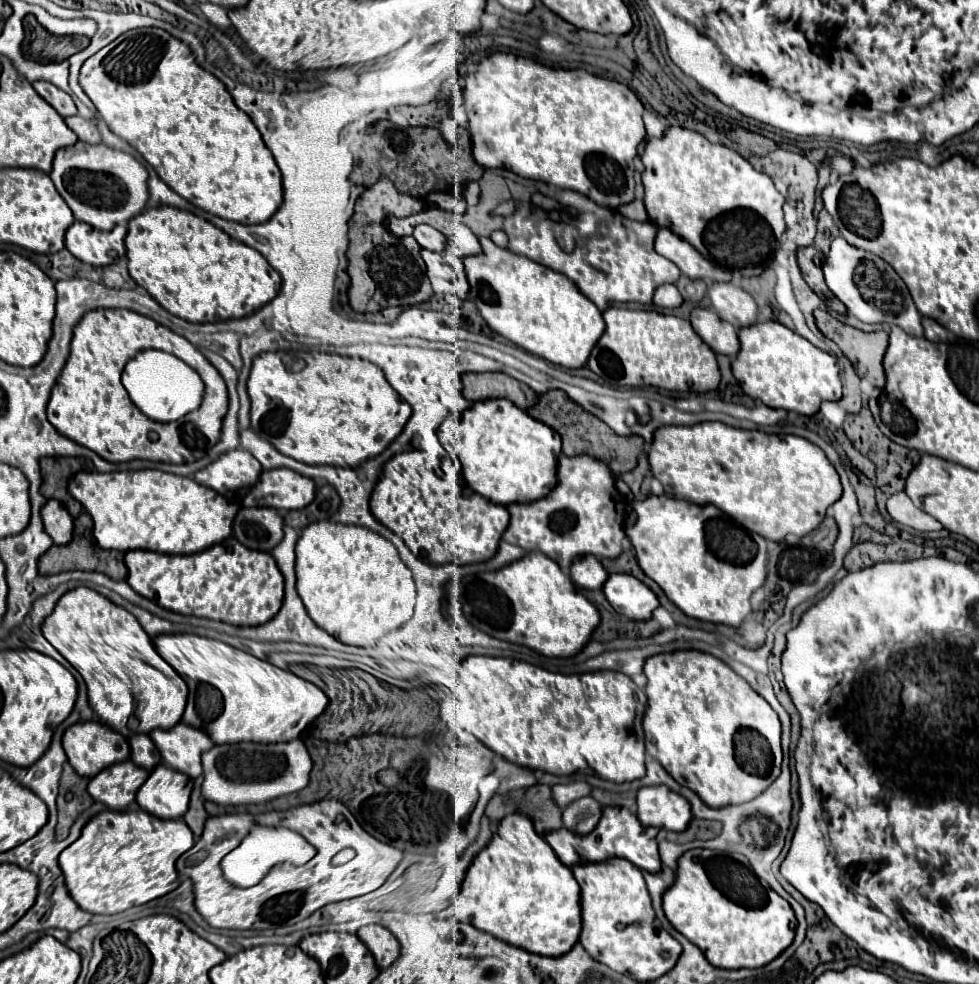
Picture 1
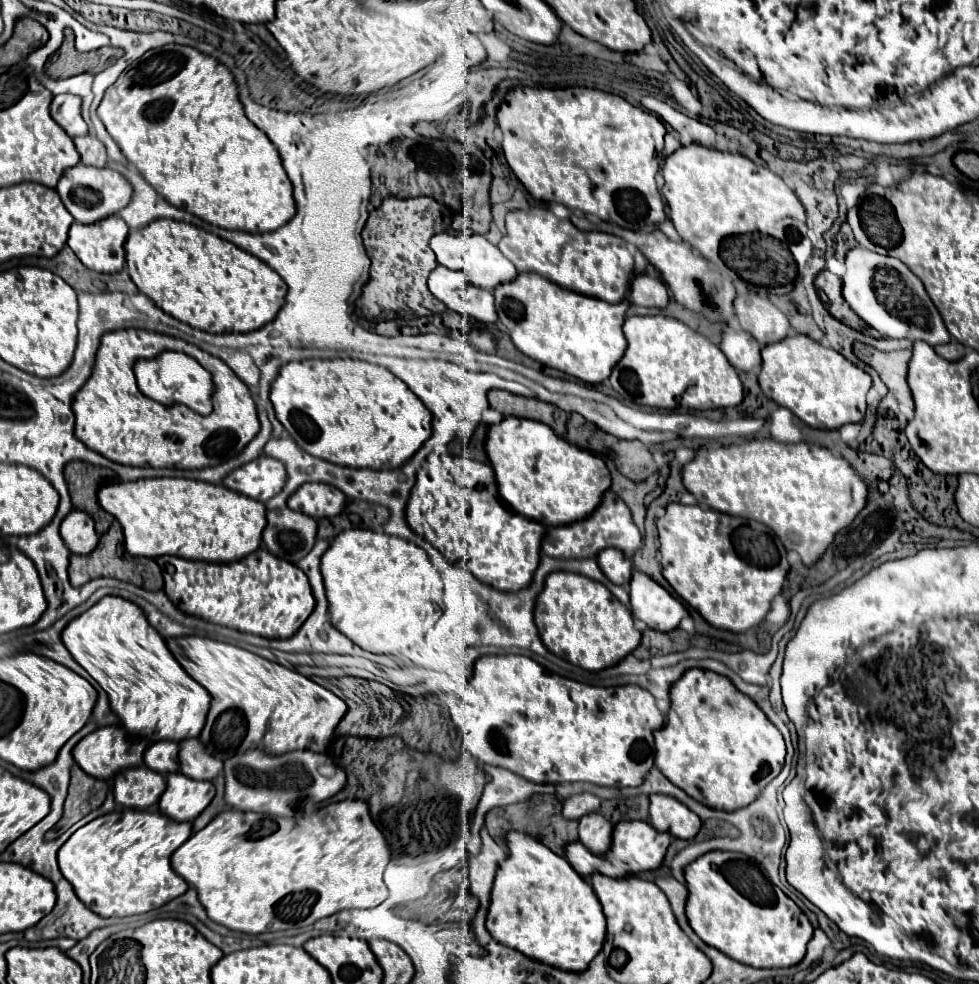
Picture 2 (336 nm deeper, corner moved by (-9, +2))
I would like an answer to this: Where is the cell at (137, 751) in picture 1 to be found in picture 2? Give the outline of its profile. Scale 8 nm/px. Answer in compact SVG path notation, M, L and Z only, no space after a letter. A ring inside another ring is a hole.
M171 740L155 742L145 752L145 766L159 774L171 774L179 770L179 744Z

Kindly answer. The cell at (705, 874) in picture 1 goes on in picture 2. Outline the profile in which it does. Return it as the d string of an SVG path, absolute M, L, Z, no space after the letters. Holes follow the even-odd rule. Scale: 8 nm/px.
M723 850L707 852L685 868L685 880L689 888L687 918L691 928L705 944L753 968L789 968L803 960L807 952L807 942L813 936L811 922L789 896L785 896L777 886L773 886L767 876L763 878L763 872L759 870L757 864L755 864L755 876L753 876L751 858L739 852L723 852Z

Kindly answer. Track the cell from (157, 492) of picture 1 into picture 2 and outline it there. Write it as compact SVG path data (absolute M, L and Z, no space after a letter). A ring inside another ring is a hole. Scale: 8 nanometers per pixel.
M143 478L137 482L109 484L99 490L99 504L113 514L125 532L125 546L133 556L179 556L203 562L235 562L249 556L261 546L261 534L267 524L265 506L259 500L247 498L219 484L187 478Z

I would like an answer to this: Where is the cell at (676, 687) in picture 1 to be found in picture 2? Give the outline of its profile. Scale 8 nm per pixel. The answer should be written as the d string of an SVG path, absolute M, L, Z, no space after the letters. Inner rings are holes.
M691 668L687 670L677 684L671 688L671 708L667 722L661 730L655 732L655 766L691 798L707 804L715 810L739 810L751 804L761 788L757 786L757 774L767 764L771 774L779 774L785 762L785 742L781 732L767 720L763 710L741 694L731 682L715 672Z

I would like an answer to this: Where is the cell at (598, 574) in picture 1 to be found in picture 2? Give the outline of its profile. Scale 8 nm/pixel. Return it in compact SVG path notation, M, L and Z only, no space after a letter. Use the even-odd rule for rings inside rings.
M605 548L603 552L599 552L597 564L613 584L619 584L619 586L629 584L631 574L633 574L633 566L631 566L631 560L623 552L619 552L617 548Z

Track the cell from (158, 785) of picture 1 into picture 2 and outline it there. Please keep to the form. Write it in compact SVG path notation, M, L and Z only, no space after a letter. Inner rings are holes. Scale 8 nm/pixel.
M181 772L167 776L167 790L159 800L159 808L165 816L179 822L193 822L213 800L215 786L211 782L193 780Z

